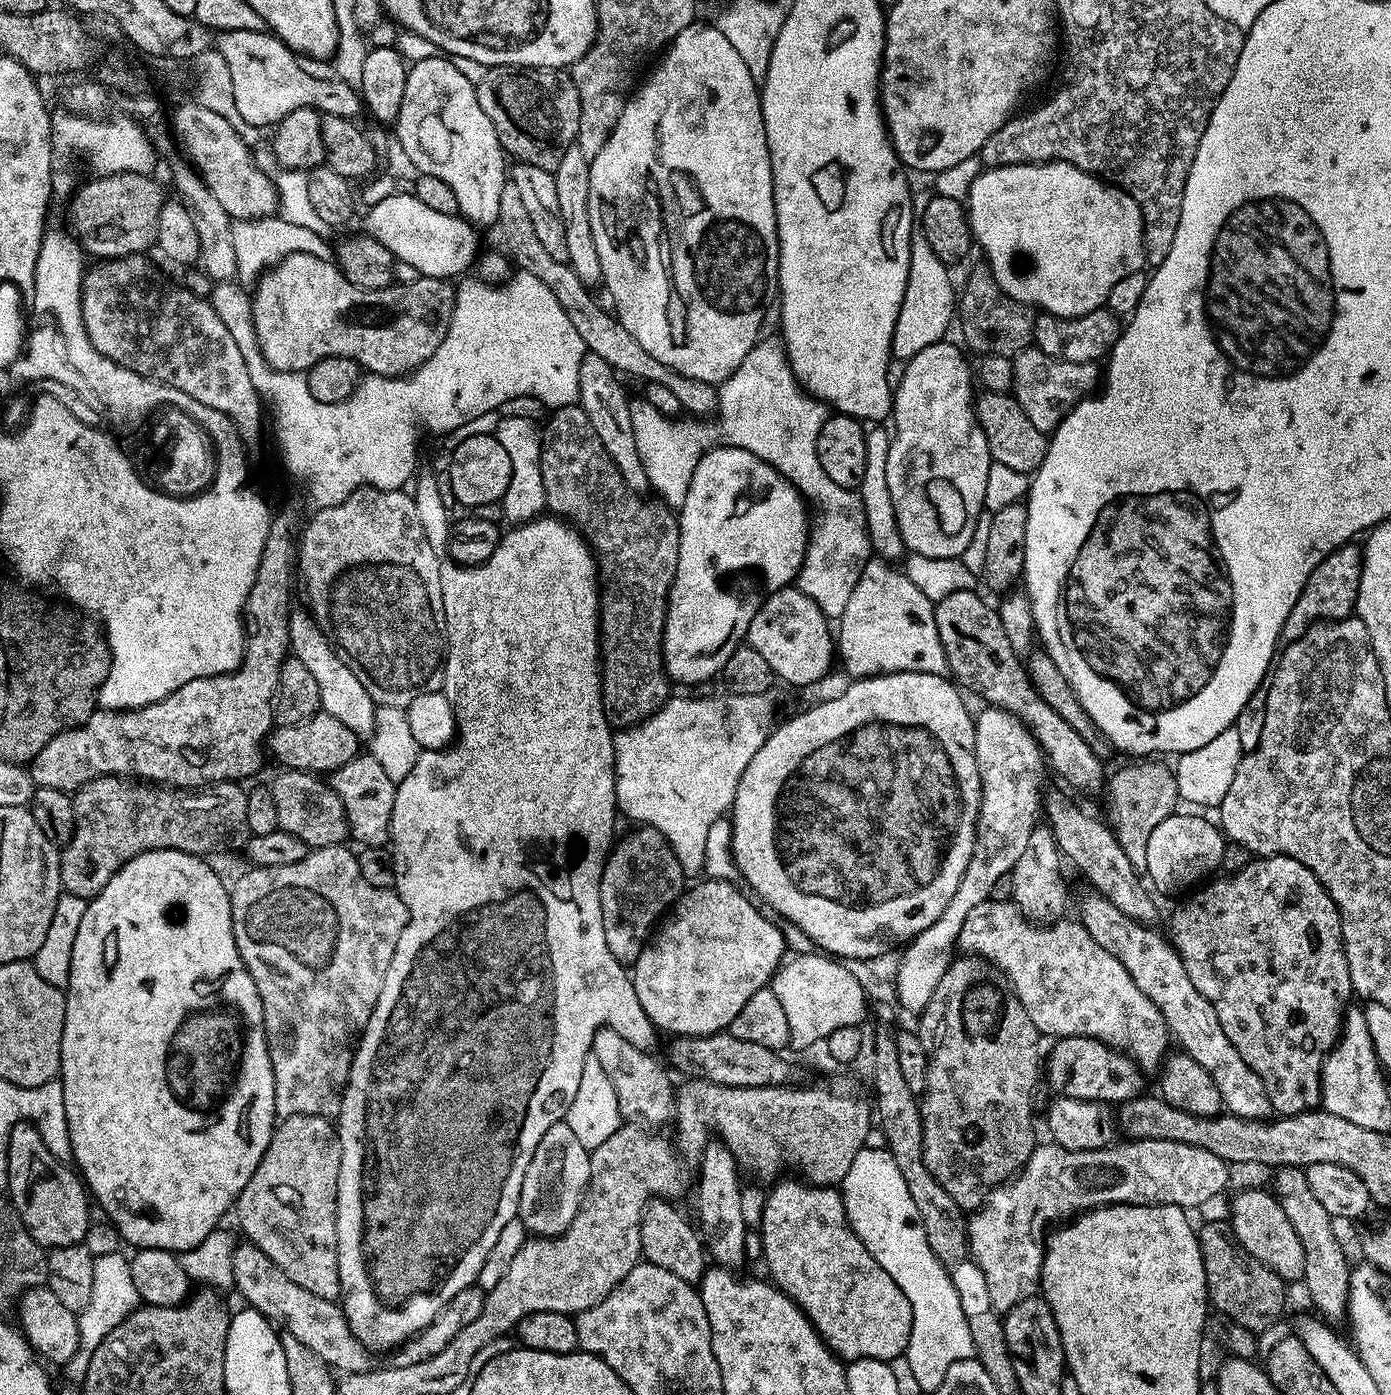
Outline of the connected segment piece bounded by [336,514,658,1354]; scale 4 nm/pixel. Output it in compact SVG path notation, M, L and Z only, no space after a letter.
M544 514L528 524L518 524L509 527L501 535L498 550L490 554L486 562L476 564L473 568L465 568L462 564L451 562L441 563L440 581L442 582L442 606L446 614L446 655L444 658L444 697L450 702L456 719L456 734L451 745L443 750L436 750L436 764L415 764L410 774L402 778L396 785L394 798L394 814L392 815L392 839L390 851L394 858L396 871L396 887L394 891L400 895L402 902L408 907L408 924L402 930L402 938L398 938L398 946L394 946L394 958L390 958L390 970L386 970L386 982L382 982L382 994L378 994L378 1002L368 1019L368 1025L354 1049L352 1069L348 1075L348 1086L340 1103L338 1131L340 1133L340 1169L338 1170L338 1194L336 1195L336 1233L338 1234L338 1278L340 1279L339 1305L344 1309L344 1317L358 1342L366 1346L369 1352L387 1353L399 1344L405 1344L412 1336L417 1336L458 1294L458 1290L466 1290L476 1284L476 1276L482 1270L482 1262L486 1262L486 1254L494 1247L498 1234L502 1234L502 1226L506 1222L517 1219L520 1210L520 1195L522 1194L522 1178L526 1174L526 1166L530 1166L530 1158L534 1158L534 1150L538 1142L542 1142L542 1134L550 1130L550 1126L561 1123L567 1117L570 1106L574 1102L574 1094L578 1094L578 1082L582 1082L582 1066L586 1066L586 1058L592 1051L594 1034L599 1028L613 1028L615 1032L630 1034L634 1046L643 1052L655 1049L658 1030L650 1022L646 1010L638 1002L638 994L634 994L632 977L629 969L619 964L610 954L610 946L606 946L606 930L602 930L602 906L600 905L600 875L604 869L609 851L614 843L612 831L616 828L618 805L616 802L616 759L614 758L613 725L609 724L604 714L602 702L602 661L600 659L600 586L598 583L598 565L595 555L588 547L588 541L572 527L571 524L551 515Z

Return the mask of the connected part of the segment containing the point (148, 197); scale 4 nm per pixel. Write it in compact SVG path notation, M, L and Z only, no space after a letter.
M110 172L80 188L80 200L72 204L72 224L83 251L92 258L115 258L144 254L156 242L160 207L166 193L151 175L142 172Z

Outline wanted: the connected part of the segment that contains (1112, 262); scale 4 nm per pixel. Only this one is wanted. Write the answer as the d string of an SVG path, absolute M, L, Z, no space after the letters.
M1049 160L1039 164L1007 164L1001 168L985 167L969 187L966 211L975 247L984 251L984 256L988 259L986 267L998 282L998 286L1011 300L1016 300L1029 309L1039 310L1049 316L1078 318L1082 314L1090 314L1094 310L1105 307L1110 298L1111 288L1120 279L1126 278L1126 274L1141 271L1146 264L1144 259L1144 219L1140 213L1138 202L1134 202L1134 198L1130 194L1126 194L1116 185L1101 180L1099 176L1094 176L1091 172L1084 172L1078 166L1068 164L1064 160Z

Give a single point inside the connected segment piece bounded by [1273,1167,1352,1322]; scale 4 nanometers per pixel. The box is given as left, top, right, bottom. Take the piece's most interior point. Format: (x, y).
(1327, 1273)

